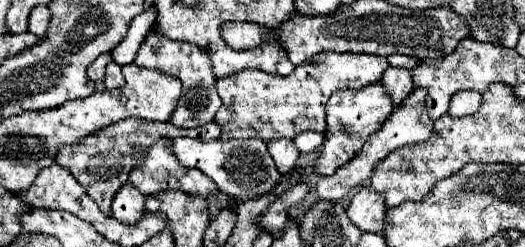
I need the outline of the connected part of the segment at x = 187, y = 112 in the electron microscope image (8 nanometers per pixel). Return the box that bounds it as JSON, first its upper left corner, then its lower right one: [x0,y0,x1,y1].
[137,26,221,128]

